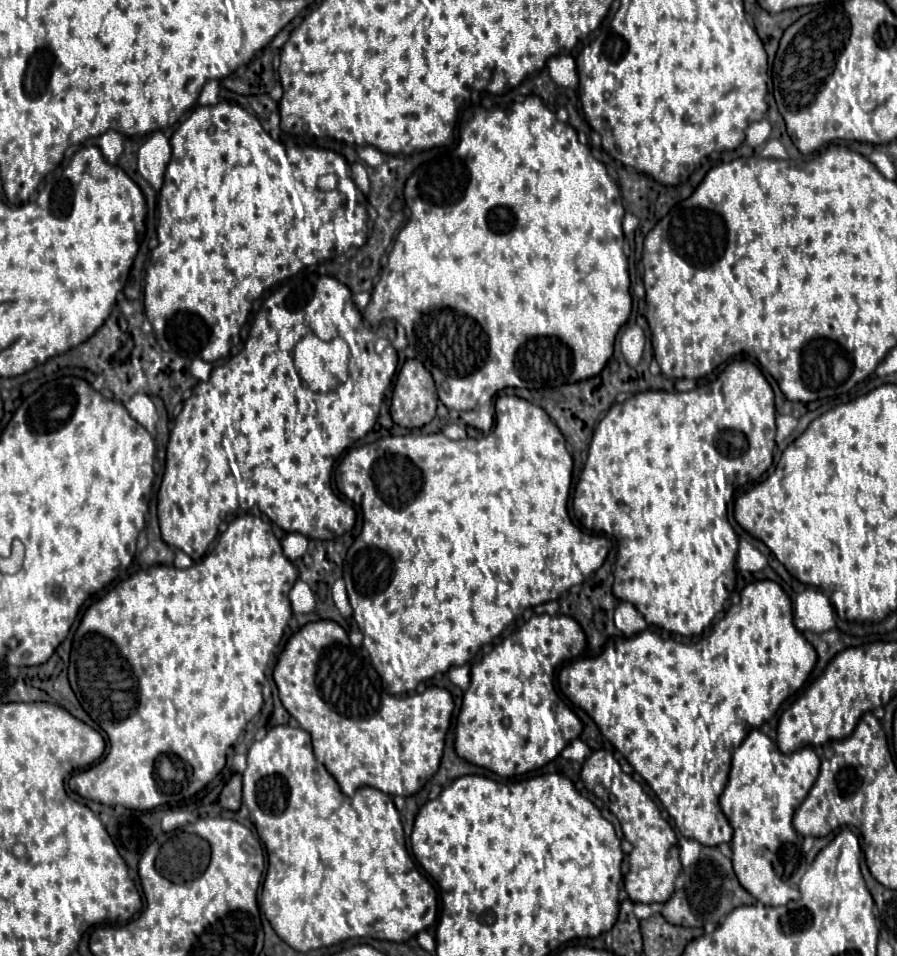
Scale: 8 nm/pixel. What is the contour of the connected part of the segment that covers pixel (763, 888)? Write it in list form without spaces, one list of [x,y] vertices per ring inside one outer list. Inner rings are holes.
[[[754,729],[732,755],[730,779],[728,779],[726,789],[720,795],[720,807],[734,829],[732,863],[734,863],[736,877],[740,885],[764,905],[780,907],[796,897],[796,891],[794,891],[796,883],[792,879],[790,863],[794,861],[796,855],[802,855],[802,837],[796,833],[792,825],[792,817],[796,809],[800,807],[800,803],[806,799],[814,781],[818,779],[818,773],[820,773],[820,759],[812,747],[804,747],[792,755],[784,755],[758,729]]]

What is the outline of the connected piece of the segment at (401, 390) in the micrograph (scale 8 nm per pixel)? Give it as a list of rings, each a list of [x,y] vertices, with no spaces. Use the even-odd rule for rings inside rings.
[[[406,361],[394,385],[390,415],[394,423],[406,429],[428,425],[436,415],[438,395],[432,375],[420,361]]]

